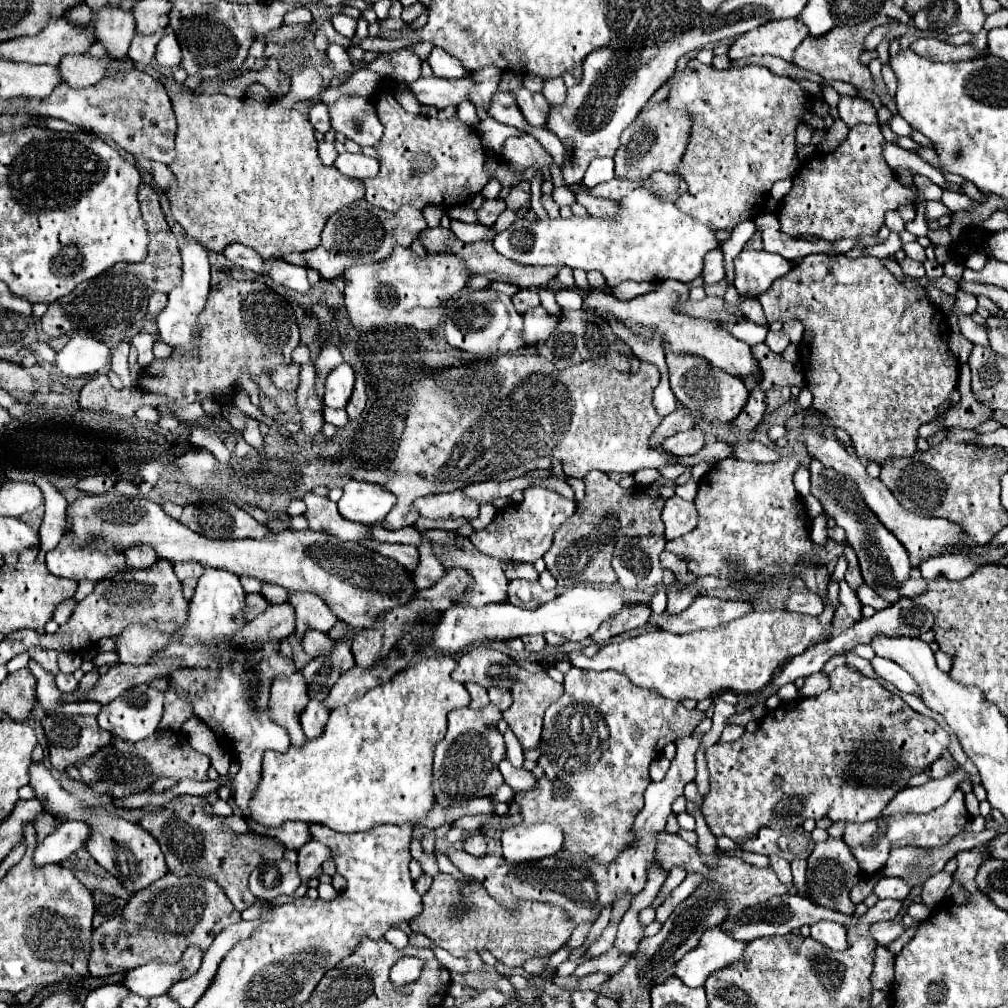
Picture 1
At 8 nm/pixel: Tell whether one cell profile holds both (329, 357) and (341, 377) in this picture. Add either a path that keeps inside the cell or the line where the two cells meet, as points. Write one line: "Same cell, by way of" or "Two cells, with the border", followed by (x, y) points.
Two cells, with the border (323, 400), (325, 392), (325, 383), (327, 377), (329, 376), (329, 373), (331, 373), (333, 369), (336, 369), (342, 362), (344, 362)

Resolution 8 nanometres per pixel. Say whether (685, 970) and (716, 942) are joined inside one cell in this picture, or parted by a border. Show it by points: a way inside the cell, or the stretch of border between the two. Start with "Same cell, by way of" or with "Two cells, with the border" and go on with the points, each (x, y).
Same cell, by way of (697, 959)

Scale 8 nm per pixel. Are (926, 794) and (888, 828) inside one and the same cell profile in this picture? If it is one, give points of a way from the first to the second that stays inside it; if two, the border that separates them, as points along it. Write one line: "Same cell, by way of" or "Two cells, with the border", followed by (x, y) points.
Two cells, with the border (880, 818), (886, 819), (896, 814), (930, 813), (933, 809), (937, 809), (937, 807), (947, 803), (951, 795), (959, 788)

